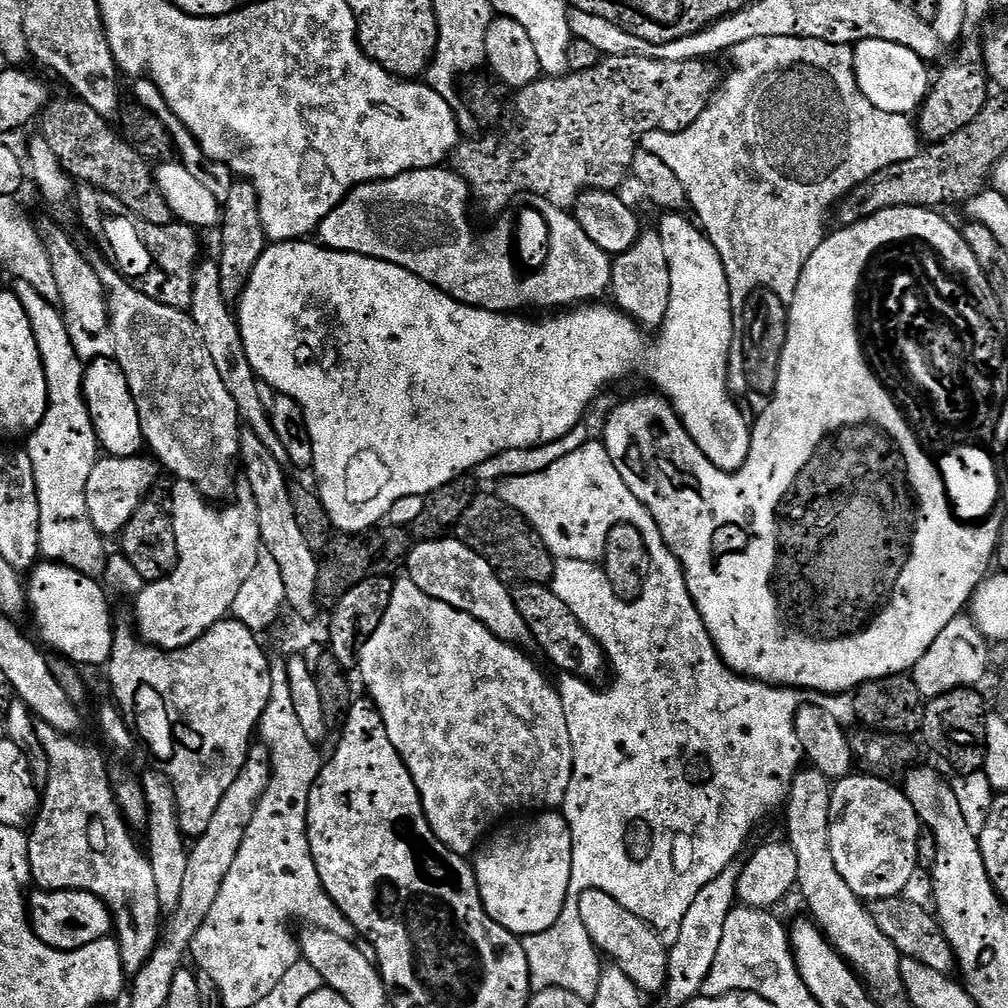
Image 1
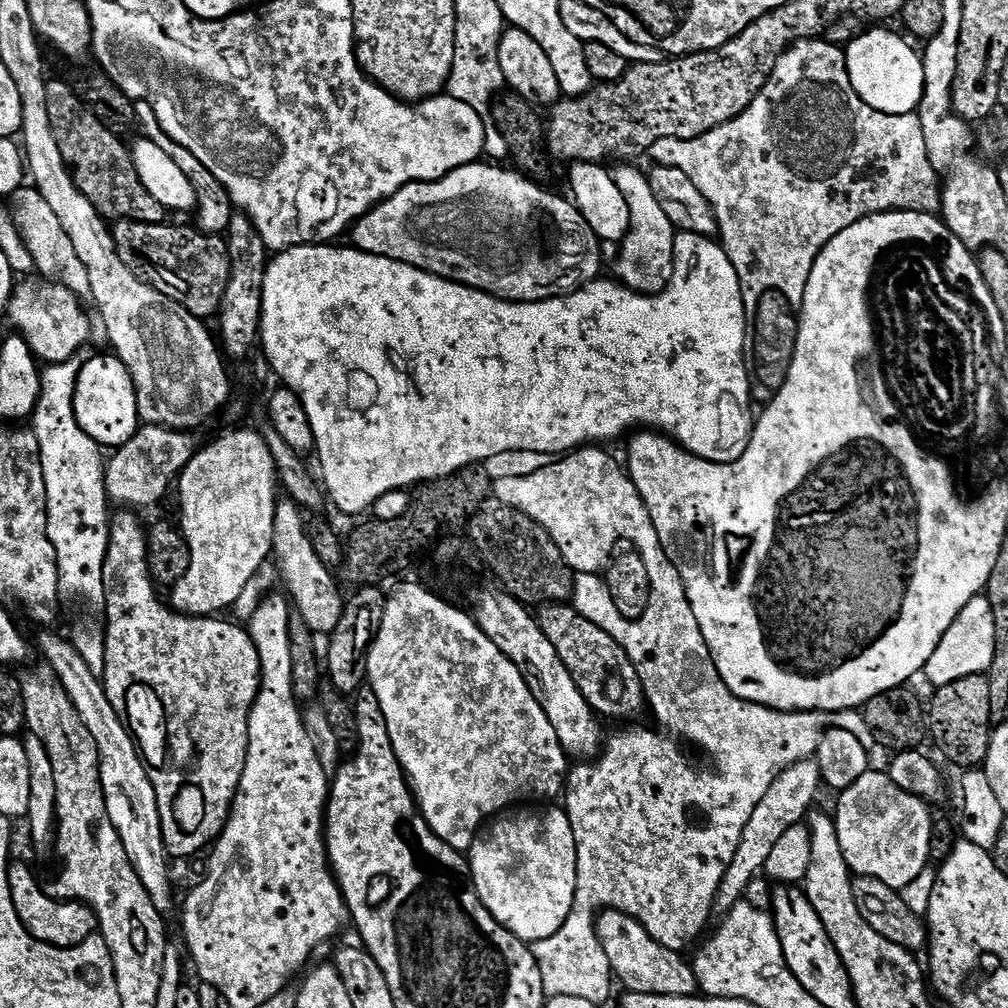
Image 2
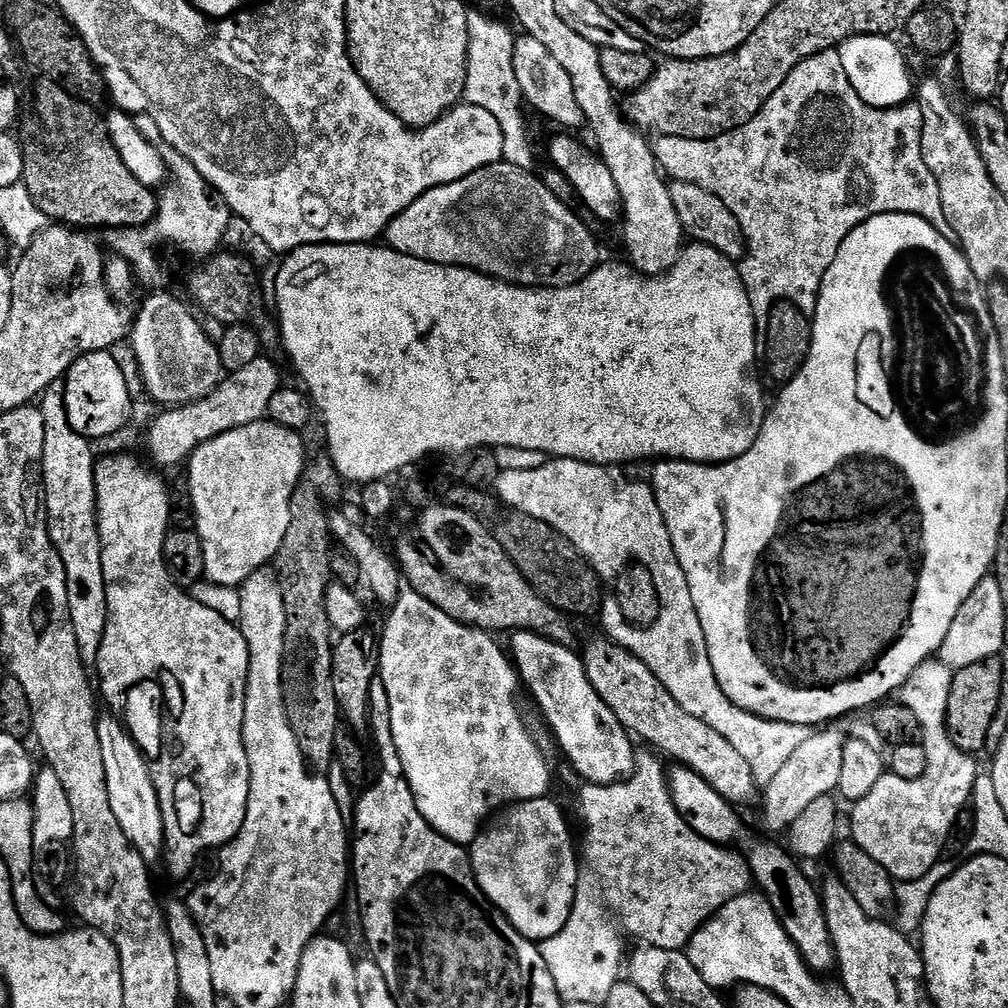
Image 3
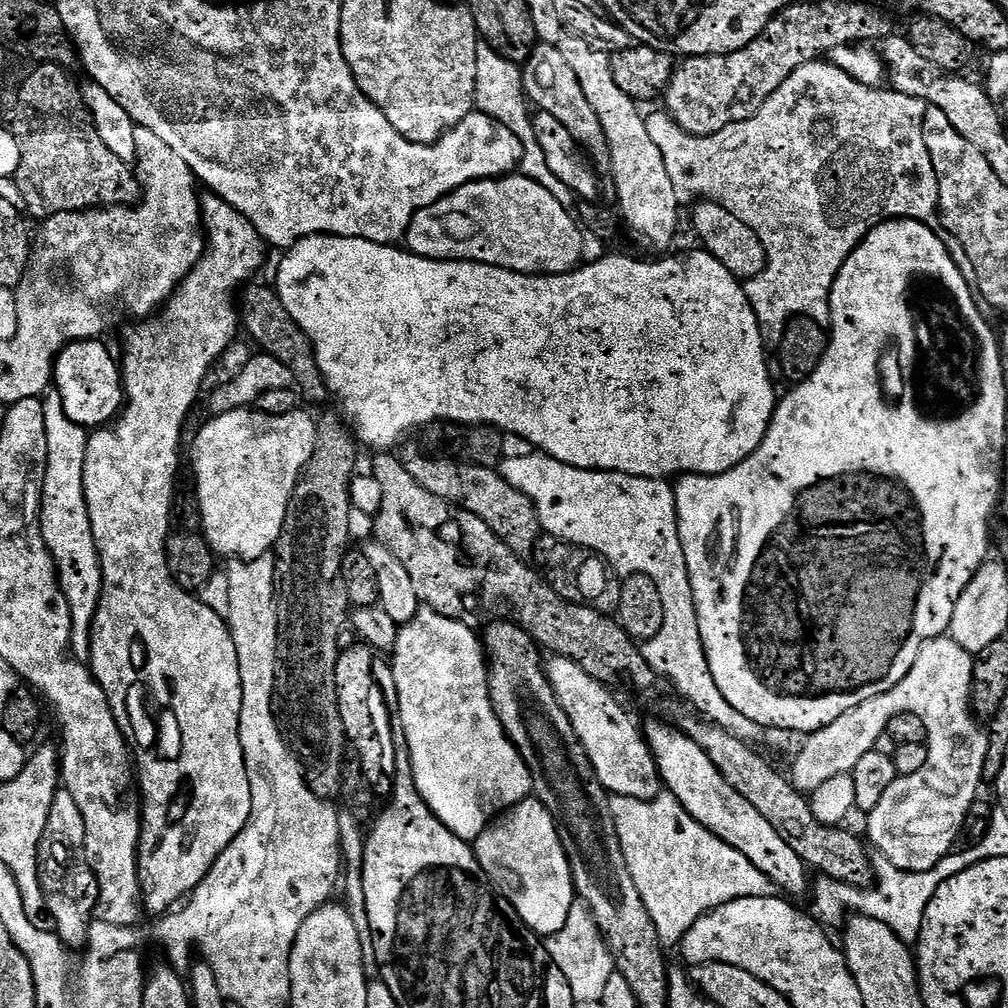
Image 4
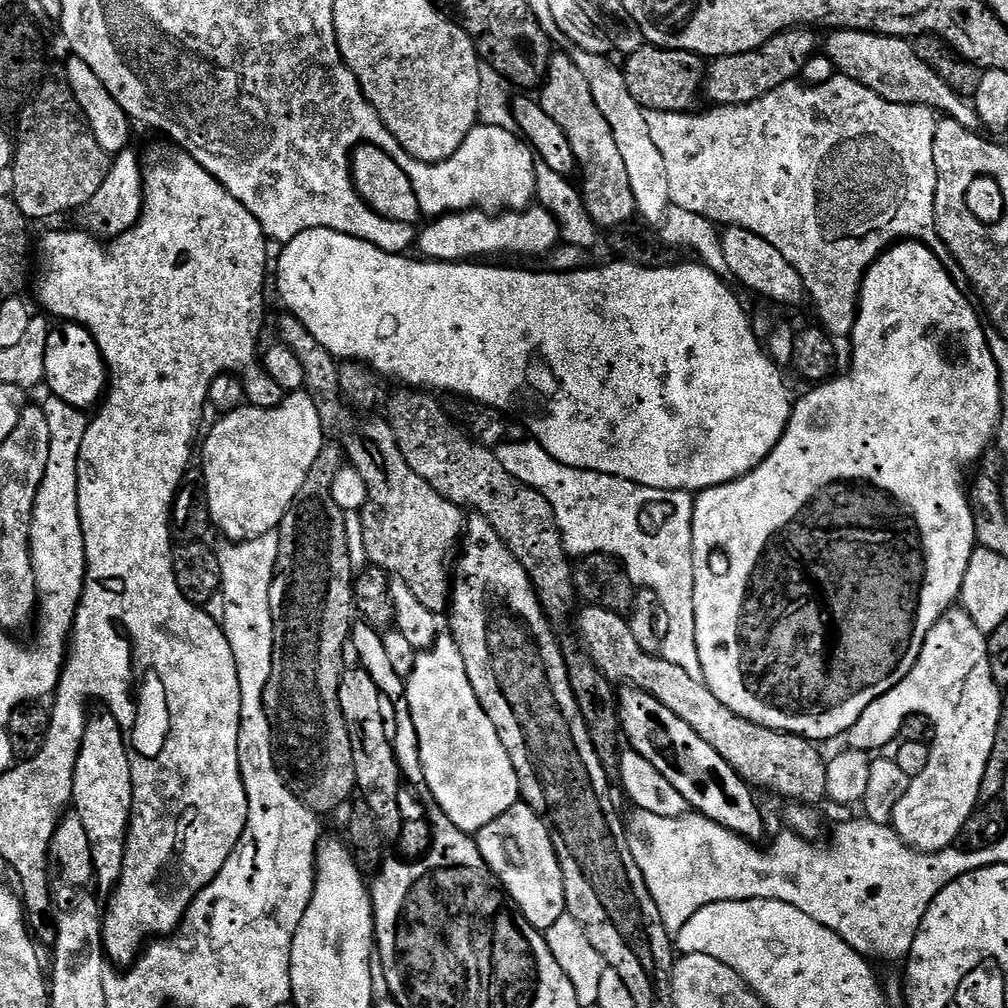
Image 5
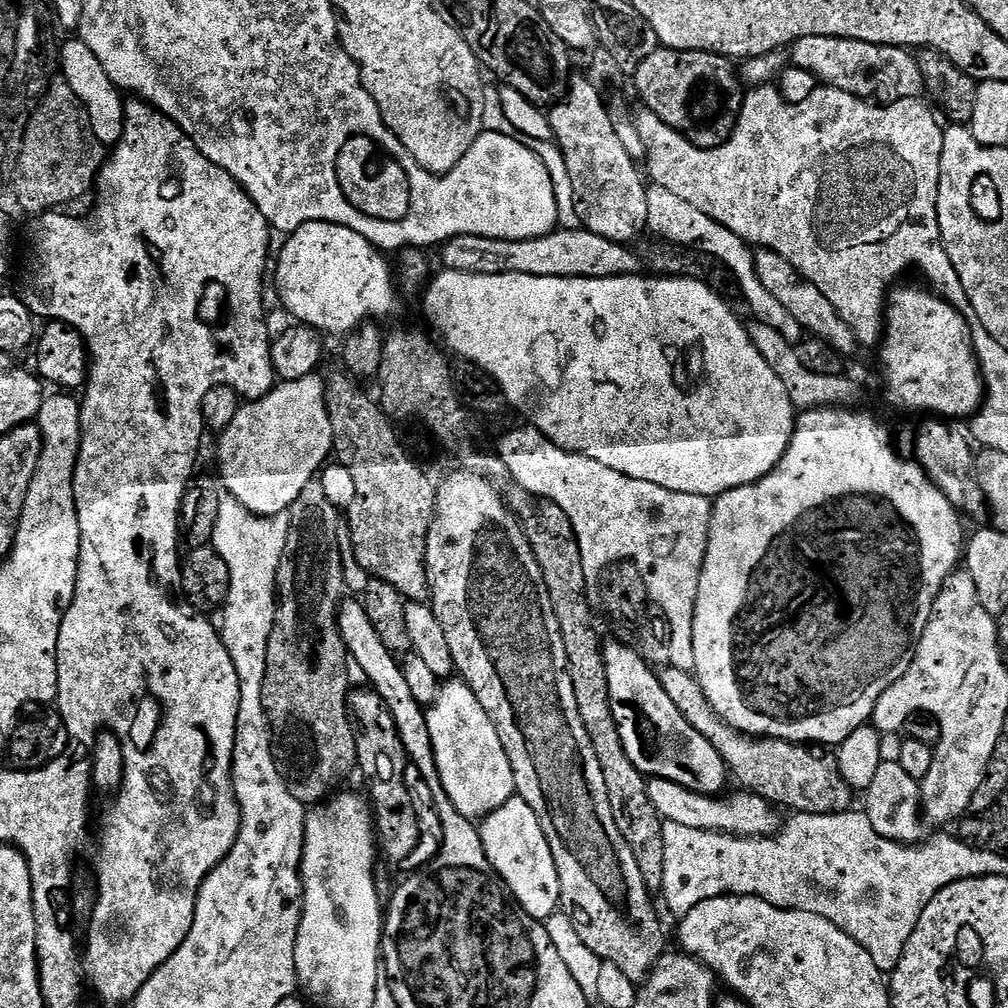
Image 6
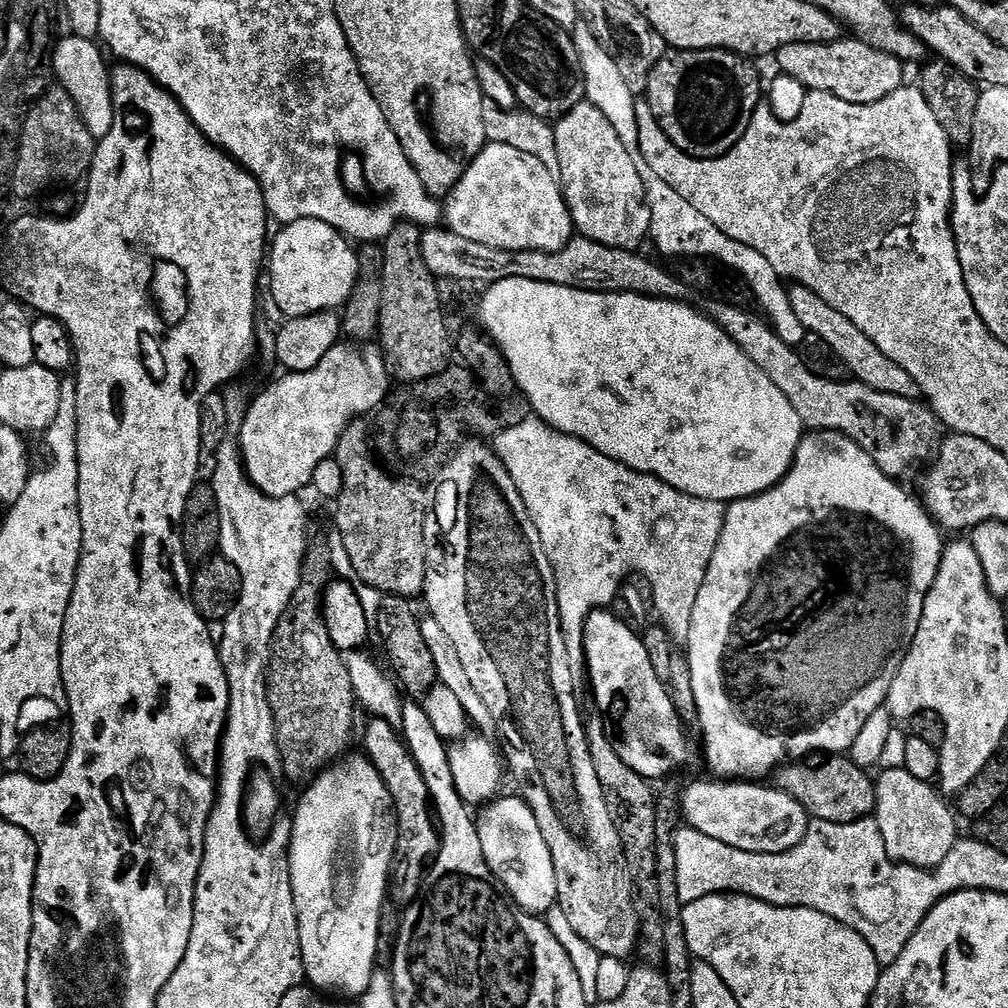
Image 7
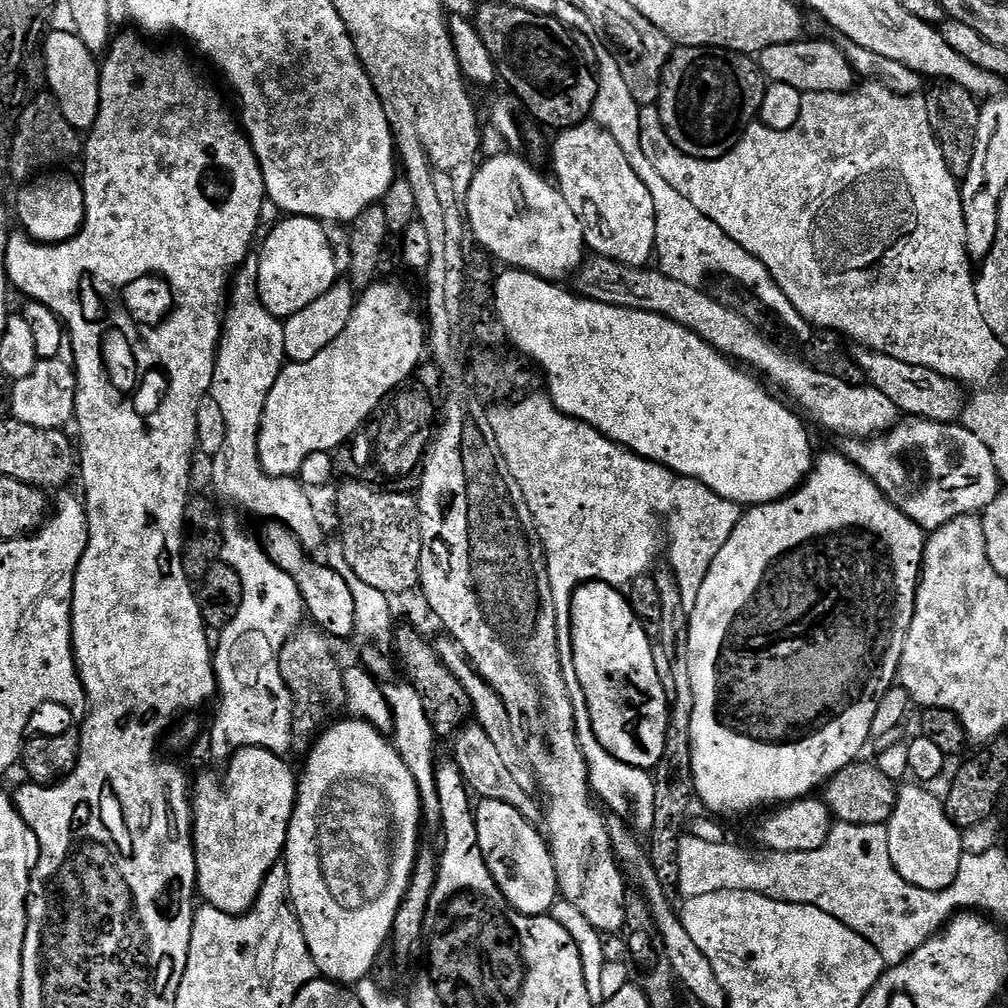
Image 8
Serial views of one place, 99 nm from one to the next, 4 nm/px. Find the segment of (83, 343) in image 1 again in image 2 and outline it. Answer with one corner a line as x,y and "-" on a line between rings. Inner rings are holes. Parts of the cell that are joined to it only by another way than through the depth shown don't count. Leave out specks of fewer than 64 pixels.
23,186
10,196
12,221
26,246
30,250
30,258
34,258
36,272
49,281
61,284
73,292
76,297
91,297
90,278
86,274
86,266
82,266
78,254
74,250
74,242
70,242
70,234
62,227
62,222
54,214
50,202
42,198
35,186

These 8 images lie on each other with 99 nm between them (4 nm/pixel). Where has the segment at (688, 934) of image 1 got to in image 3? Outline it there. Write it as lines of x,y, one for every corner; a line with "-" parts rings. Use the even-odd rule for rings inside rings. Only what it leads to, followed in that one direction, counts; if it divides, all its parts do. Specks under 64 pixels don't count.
817,731
798,750
794,750
786,762
782,762
780,768
771,773
772,781
768,784
768,789
764,792
764,828
768,832
787,833
792,827
792,823
810,806
810,802
818,802
818,798
835,793
838,789
838,774
842,774
842,750
846,739
845,733

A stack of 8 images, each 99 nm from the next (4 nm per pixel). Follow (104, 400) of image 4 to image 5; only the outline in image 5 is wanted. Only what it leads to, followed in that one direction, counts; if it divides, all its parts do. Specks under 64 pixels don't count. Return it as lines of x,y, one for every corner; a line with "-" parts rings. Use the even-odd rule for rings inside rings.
64,322
56,327
49,331
46,342
44,380
49,388
47,391
75,408
95,409
101,403
109,381
104,356
84,325

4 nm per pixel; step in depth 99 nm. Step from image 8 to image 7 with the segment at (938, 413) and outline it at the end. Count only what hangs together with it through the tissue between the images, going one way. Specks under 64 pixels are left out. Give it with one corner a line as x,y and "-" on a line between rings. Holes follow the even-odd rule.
792,284
786,295
798,322
802,322
805,333
823,338
834,349
834,354
838,354
838,358
846,362
849,373
859,383
870,386
882,394
898,394
911,400
921,395
920,387
916,385
914,378
910,378
910,374
906,374
906,370
902,370
898,362
886,358
886,354
882,354
882,350
878,350
878,346
874,346
874,342
870,342
870,338
866,338
866,334
862,334
862,330
858,330
858,326
854,326
850,318
846,318
846,314
838,314
838,310
834,310
830,302
818,298
814,290
801,284

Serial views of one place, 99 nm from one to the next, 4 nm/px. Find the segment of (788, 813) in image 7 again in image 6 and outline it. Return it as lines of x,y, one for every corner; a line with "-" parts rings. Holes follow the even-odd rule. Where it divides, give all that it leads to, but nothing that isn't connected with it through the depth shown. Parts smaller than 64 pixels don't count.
653,777
647,783
648,797
661,819
687,829
724,832
735,836
773,836
782,826
779,811
768,800
752,792
736,791
732,796
713,797
691,792
688,788
666,779
-
728,796
728,797
727,797
-
778,813
778,814
777,814

